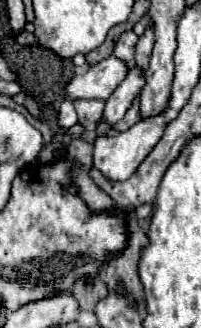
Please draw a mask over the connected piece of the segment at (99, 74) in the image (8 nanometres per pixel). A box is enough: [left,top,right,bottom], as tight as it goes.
[64,55,128,101]

